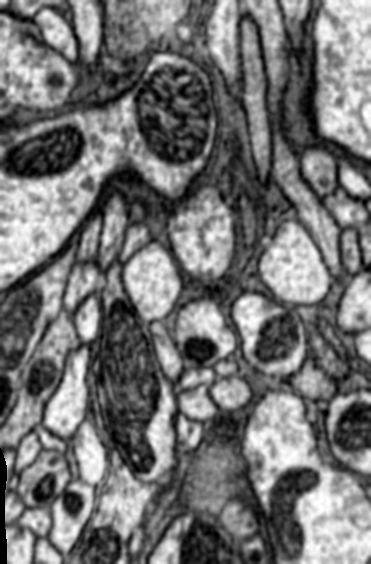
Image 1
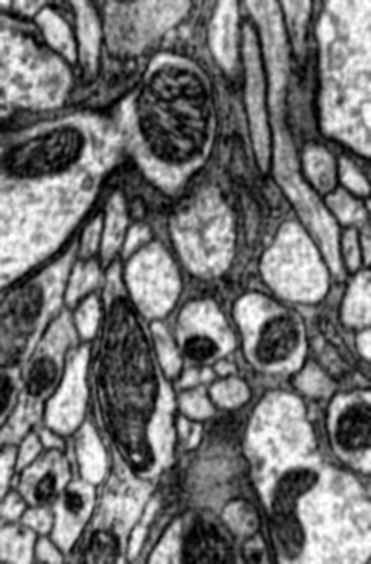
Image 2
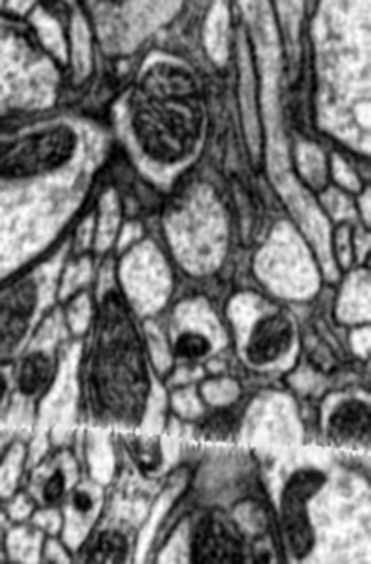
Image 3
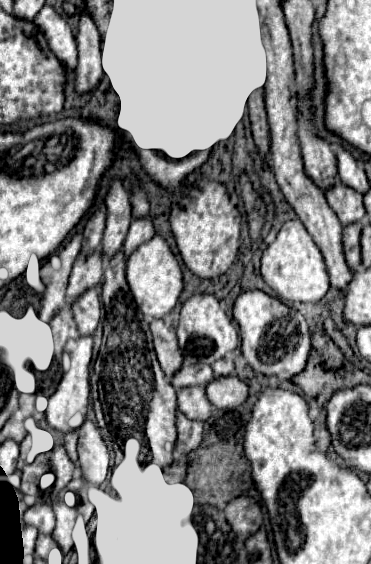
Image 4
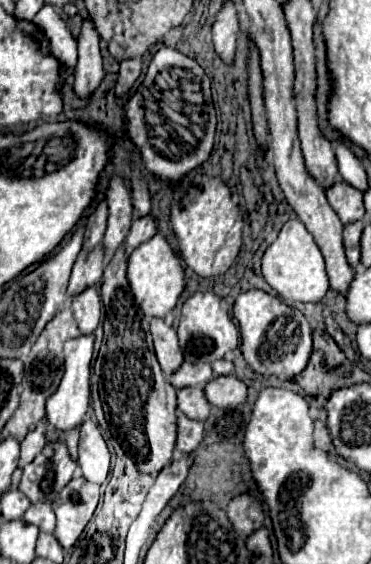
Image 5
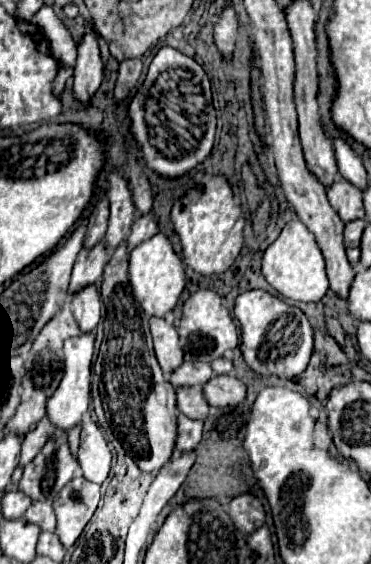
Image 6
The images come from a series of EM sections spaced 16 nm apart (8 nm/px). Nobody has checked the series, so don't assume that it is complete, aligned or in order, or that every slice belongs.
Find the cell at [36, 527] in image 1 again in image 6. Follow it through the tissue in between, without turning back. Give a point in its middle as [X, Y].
[41, 513]

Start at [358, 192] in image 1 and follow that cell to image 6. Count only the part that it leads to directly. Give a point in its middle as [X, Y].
[350, 165]

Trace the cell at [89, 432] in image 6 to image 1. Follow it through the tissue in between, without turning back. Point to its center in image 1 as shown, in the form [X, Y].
[92, 457]

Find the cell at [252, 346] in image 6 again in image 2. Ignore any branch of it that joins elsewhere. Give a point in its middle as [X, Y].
[275, 342]

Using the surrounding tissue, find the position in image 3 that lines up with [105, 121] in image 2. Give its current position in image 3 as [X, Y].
[97, 120]

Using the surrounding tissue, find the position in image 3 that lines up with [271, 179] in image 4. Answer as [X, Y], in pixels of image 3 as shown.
[263, 178]

